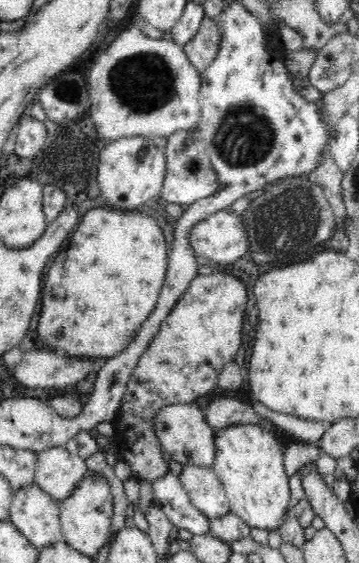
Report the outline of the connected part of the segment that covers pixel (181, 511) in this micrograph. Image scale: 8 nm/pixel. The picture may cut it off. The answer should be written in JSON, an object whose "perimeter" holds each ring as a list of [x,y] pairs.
{"perimeter":[[[168,472],[152,480],[152,488],[154,501],[166,513],[175,531],[184,528],[194,535],[209,534],[209,518],[192,504],[179,476]]]}

